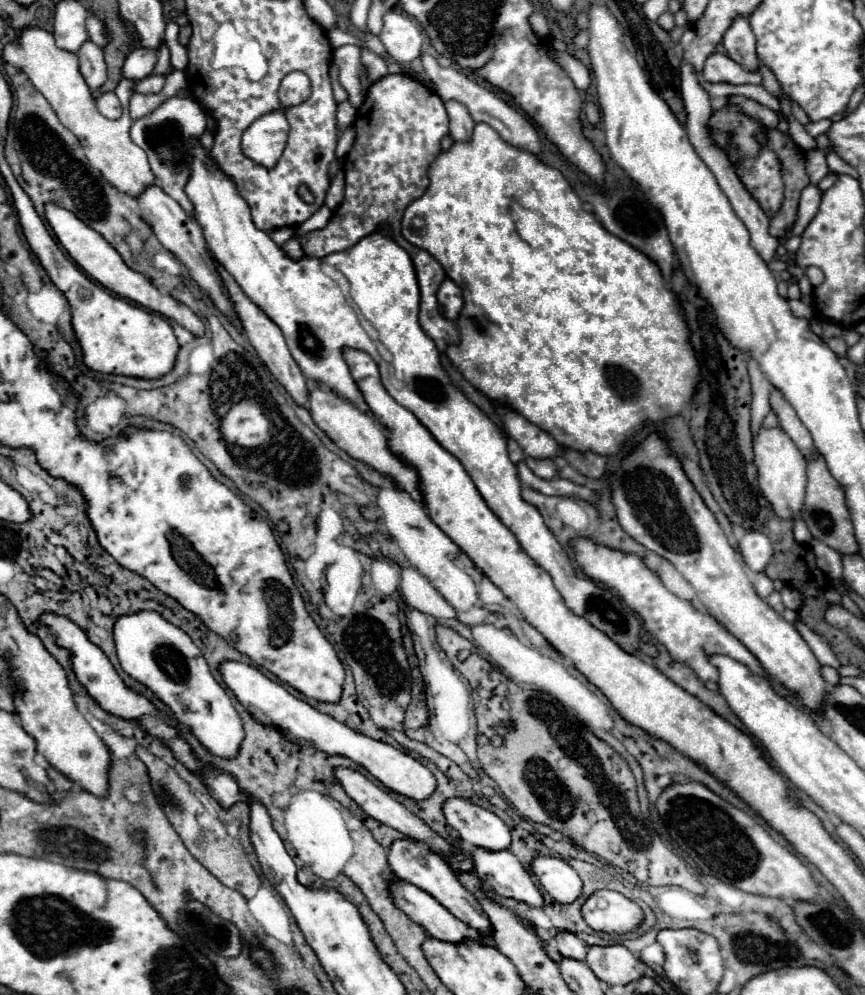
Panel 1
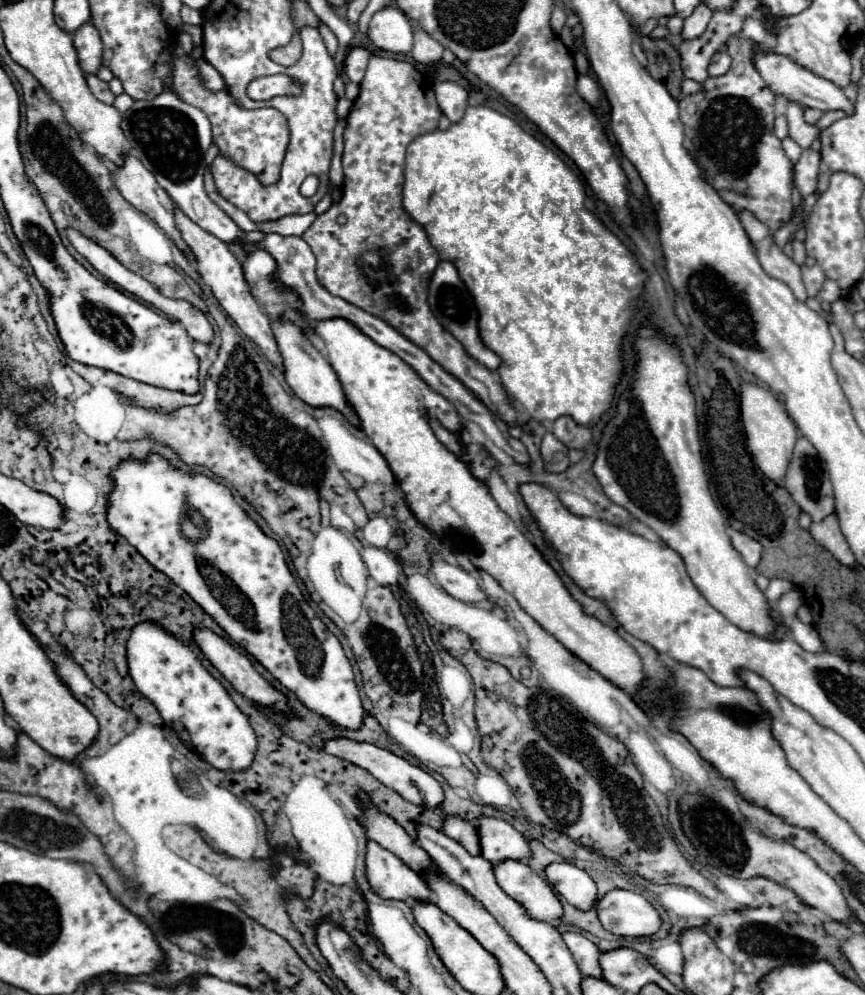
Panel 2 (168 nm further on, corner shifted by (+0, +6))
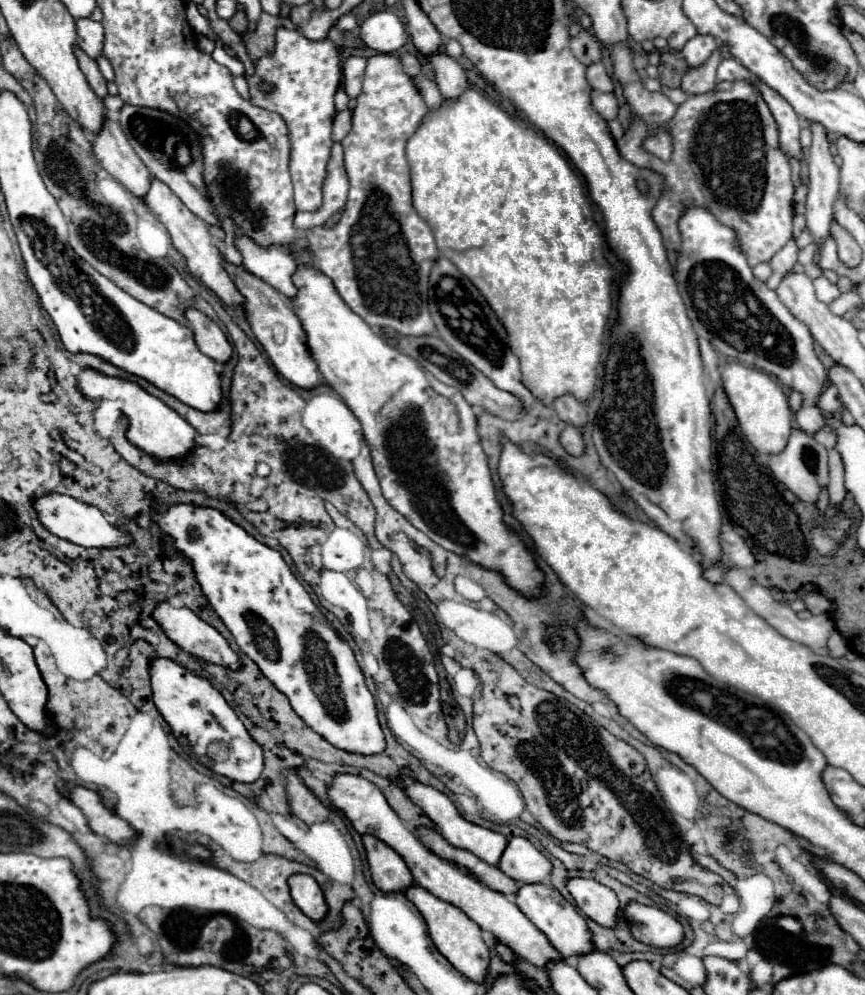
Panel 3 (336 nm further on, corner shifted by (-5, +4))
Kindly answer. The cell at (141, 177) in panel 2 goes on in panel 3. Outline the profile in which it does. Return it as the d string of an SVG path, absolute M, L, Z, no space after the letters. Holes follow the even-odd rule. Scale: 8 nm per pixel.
M109 116L105 118L101 130L93 136L91 150L113 178L117 178L129 190L135 190L137 198L145 196L145 188L149 188L151 174L125 140L125 134L121 132L117 120Z

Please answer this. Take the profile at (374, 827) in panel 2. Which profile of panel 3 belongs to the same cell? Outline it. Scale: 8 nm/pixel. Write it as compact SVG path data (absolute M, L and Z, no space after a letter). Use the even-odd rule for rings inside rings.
M337 774L327 786L327 796L331 804L349 818L349 822L359 834L377 836L379 840L391 846L407 862L417 886L425 888L427 892L431 892L433 896L449 904L457 904L457 908L461 908L483 932L493 934L495 940L511 948L517 956L529 960L539 968L545 968L549 962L563 960L563 956L551 946L547 936L517 908L517 904L511 898L493 892L491 888L485 888L485 884L473 880L467 872L453 868L453 864L445 864L445 860L437 860L437 856L433 856L433 852L429 852L429 848L425 848L425 844L417 840L417 834L411 828L407 828L403 820L389 808L385 796L373 782L353 774Z

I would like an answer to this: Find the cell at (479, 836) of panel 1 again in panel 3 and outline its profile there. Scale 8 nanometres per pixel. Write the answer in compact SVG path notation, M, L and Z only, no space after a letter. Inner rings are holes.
M513 836L505 848L499 868L519 884L541 884L547 882L553 866L551 862L527 840Z

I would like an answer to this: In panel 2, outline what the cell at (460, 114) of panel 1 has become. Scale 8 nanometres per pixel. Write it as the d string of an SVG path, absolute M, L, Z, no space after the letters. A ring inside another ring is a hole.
M454 82L434 84L434 90L436 90L436 100L440 104L440 110L450 118L450 122L460 122L466 112L468 90Z

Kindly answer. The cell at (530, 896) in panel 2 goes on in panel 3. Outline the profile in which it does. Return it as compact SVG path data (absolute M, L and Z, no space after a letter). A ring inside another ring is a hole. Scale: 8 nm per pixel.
M525 884L515 894L515 904L519 910L549 938L549 942L565 956L565 958L579 958L591 954L595 950L593 934L587 926L587 920L579 914L579 910L569 904L553 886L545 884Z

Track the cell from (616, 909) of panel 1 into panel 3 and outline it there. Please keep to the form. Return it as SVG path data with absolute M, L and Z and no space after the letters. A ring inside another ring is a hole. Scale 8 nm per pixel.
M631 902L623 908L623 918L629 922L635 940L655 948L673 948L683 942L683 926L671 914L655 908Z

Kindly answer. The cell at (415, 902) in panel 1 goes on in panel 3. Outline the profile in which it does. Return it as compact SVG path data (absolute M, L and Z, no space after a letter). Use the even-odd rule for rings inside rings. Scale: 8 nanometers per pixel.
M365 834L363 846L367 852L373 884L381 892L403 892L413 884L413 876L409 876L407 864L383 840L377 840L375 836Z

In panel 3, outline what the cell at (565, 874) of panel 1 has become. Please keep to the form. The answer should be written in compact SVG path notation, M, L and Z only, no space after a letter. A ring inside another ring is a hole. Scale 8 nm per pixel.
M571 878L567 888L587 918L605 928L615 928L621 906L613 890L591 878Z

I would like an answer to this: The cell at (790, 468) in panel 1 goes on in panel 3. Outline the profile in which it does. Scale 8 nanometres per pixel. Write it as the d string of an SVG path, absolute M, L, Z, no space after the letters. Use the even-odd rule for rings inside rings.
M727 362L721 370L721 386L735 410L735 416L739 420L739 426L751 446L763 454L781 452L789 440L789 432L793 428L791 422L791 408L787 402L787 396L783 394L781 386L765 372L759 372L757 368L743 366L739 362Z

